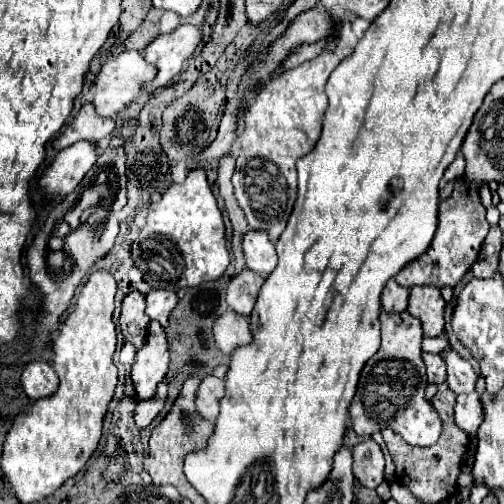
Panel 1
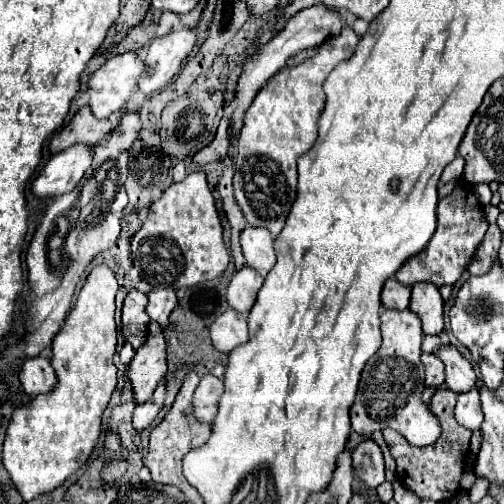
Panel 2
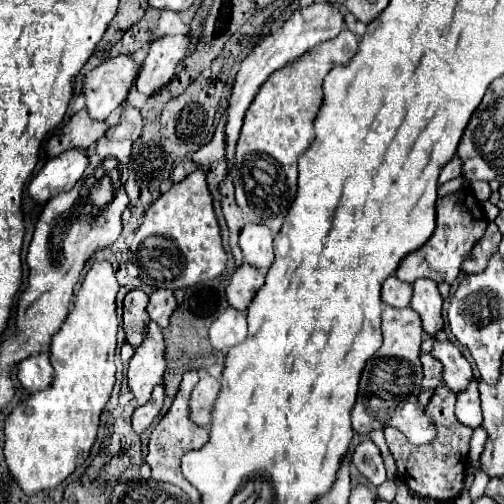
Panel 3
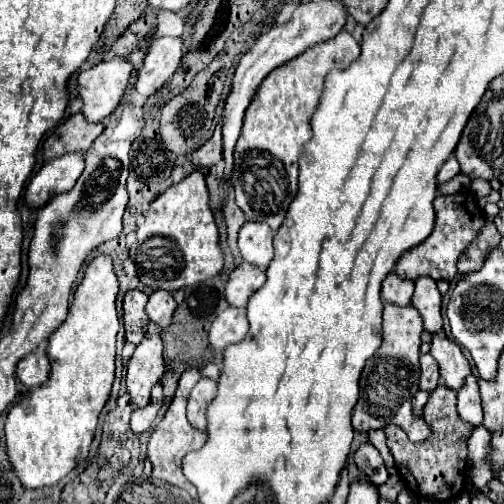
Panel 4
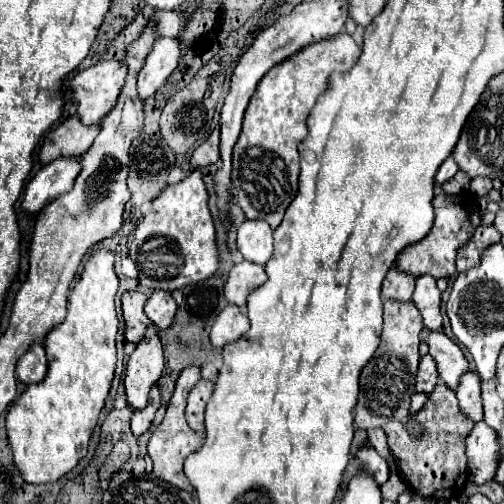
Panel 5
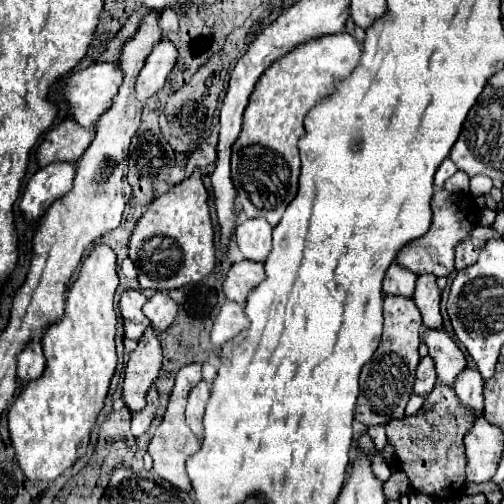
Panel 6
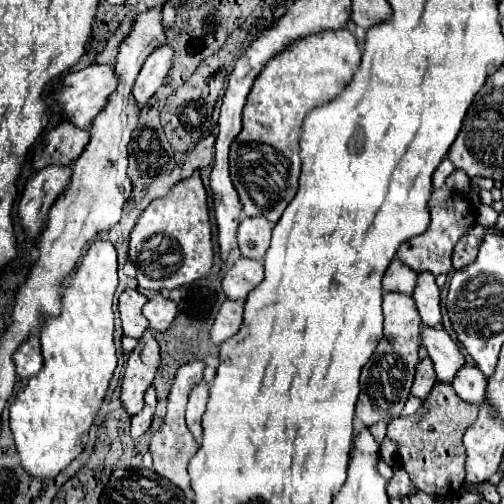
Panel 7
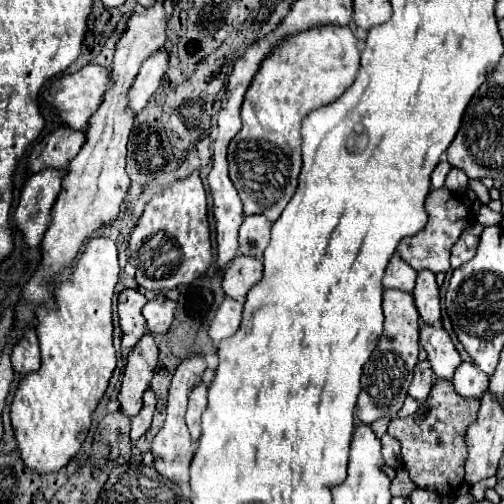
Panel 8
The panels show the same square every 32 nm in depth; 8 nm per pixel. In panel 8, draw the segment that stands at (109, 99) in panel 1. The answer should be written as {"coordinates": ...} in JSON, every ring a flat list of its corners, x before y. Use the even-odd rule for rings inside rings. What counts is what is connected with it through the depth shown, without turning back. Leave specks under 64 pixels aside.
{"coordinates":[[88,64,82,70,78,70,74,74,66,74,62,78,58,78,56,82,52,82,44,98,56,106,64,124,68,124,76,130,84,130,88,126,88,120,92,118,92,114,100,108,104,94,112,88,112,84,114,84,114,80,112,80,112,74,108,68]]}

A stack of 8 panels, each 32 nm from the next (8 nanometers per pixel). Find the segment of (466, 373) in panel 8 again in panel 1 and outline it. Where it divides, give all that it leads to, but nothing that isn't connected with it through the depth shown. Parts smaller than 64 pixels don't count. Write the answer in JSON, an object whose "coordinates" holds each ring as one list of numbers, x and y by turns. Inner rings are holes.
{"coordinates":[[478,392,460,394,456,398,456,424,468,436,476,434,478,426,482,424,482,418,484,418,484,412,482,412,482,404,480,404]]}

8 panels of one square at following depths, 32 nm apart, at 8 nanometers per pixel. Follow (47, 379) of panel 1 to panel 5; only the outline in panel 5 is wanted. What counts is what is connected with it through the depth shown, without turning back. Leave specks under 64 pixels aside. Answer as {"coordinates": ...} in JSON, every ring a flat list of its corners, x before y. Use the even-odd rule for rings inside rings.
{"coordinates":[[34,344,34,348,28,350,28,354,24,354,18,360,16,374,26,386,30,386,30,384,42,382,46,372,48,372,48,360,46,360,46,354,44,354,44,346]]}

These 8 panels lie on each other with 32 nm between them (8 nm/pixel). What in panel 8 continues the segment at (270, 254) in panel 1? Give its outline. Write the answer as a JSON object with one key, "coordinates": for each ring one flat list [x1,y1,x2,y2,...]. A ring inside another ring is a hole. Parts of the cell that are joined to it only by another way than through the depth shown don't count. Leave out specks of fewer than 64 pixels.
{"coordinates":[[246,216,238,236,240,252,244,256,252,256,260,260,266,246,270,244,270,228,272,224,268,222,266,216]]}

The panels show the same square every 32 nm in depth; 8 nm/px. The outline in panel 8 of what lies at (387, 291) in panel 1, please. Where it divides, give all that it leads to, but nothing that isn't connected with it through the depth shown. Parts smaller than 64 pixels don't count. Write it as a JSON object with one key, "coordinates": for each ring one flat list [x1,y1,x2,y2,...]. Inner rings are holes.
{"coordinates":[[396,254,392,256,392,260,388,262,386,274,382,278,384,288,390,290,402,290,402,292,412,292,414,284,416,284,416,270,408,268,408,264,404,264,404,260,400,260]]}

